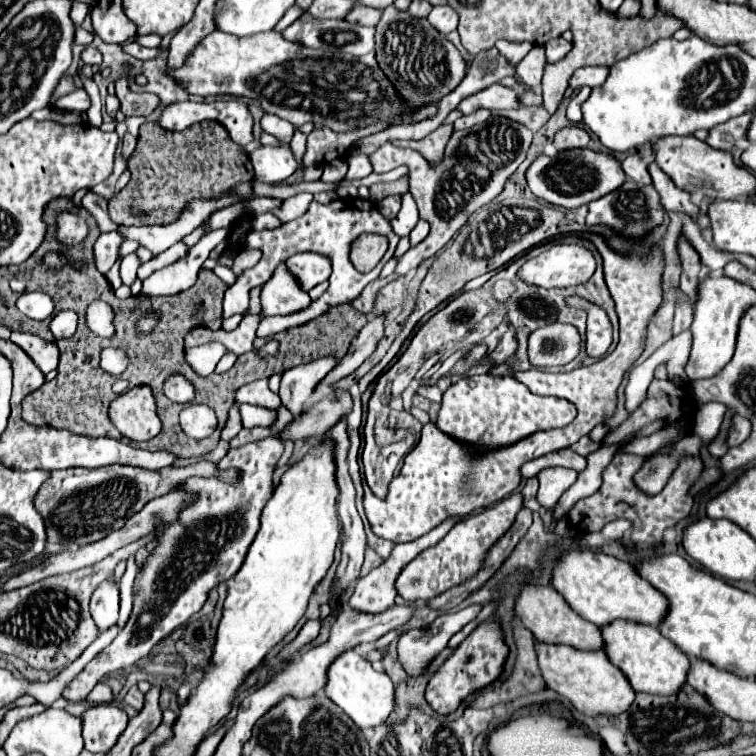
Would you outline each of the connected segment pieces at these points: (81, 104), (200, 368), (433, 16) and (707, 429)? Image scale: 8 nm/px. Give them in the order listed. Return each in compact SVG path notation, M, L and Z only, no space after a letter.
M81 87L81 89L75 89L67 95L63 95L57 103L55 103L57 109L63 109L63 111L77 111L77 113L85 113L89 107L91 107L91 99L87 95L87 91Z
M211 341L199 347L193 347L185 353L185 361L187 365L201 377L207 377L215 371L215 365L219 363L219 359L227 353L227 347L219 341Z
M441 5L441 7L433 7L433 11L429 13L429 23L443 35L451 33L457 29L457 23L459 23L459 15L455 13L453 7L449 5Z
M709 401L705 405L699 407L697 411L697 417L695 417L695 427L693 431L705 441L709 443L717 433L719 433L719 427L723 423L723 417L727 413L727 407L721 405L719 401Z

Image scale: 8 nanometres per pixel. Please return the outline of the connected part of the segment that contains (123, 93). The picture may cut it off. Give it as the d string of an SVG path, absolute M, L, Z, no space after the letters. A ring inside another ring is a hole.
M127 77L117 81L117 97L121 101L121 111L125 117L133 115L151 115L155 107L159 107L159 98L151 93L133 93L127 87Z

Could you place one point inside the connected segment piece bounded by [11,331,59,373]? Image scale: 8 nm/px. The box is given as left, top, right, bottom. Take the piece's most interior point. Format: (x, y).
(45, 354)

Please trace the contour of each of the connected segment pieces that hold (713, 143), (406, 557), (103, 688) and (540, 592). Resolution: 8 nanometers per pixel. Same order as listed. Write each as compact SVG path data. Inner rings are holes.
M747 111L739 117L733 117L731 121L719 123L713 129L709 129L709 135L705 139L705 143L713 149L721 149L721 151L731 151L731 147L735 145L737 139L745 137L749 123L753 119L753 111Z
M451 517L445 525L441 525L441 527L437 525L437 529L435 529L435 531L429 531L425 537L419 537L417 541L411 541L411 543L397 545L397 547L393 549L393 553L391 553L379 567L375 567L369 575L365 575L365 577L361 577L361 579L357 581L357 585L355 585L355 589L353 589L353 595L349 597L349 605L351 605L353 609L359 609L359 611L365 611L365 613L371 613L371 615L389 609L389 605L393 605L393 599L395 599L395 595L397 595L395 579L397 579L397 575L401 573L401 569L403 569L407 563L411 563L421 551L425 551L427 547L435 545L457 521L459 521L459 517Z
M98 683L86 698L89 702L110 703L114 696L110 693L110 687L106 684Z
M525 583L515 599L515 615L535 635L537 641L545 641L553 645L571 645L571 647L585 649L585 651L603 649L601 631L593 623L579 617L553 587Z

